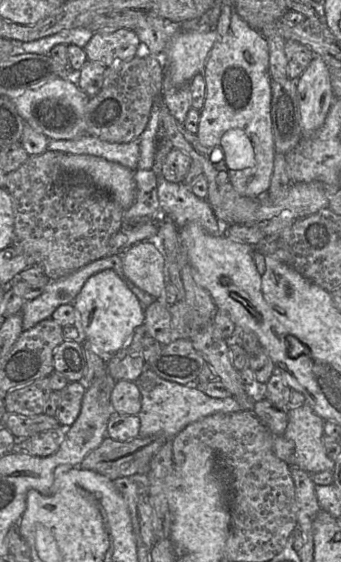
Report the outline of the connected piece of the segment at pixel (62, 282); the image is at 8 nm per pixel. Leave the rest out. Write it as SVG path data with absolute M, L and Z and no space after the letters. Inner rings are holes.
M108 255L96 261L93 261L82 268L72 272L66 277L59 280L51 280L45 287L43 293L35 299L29 300L24 303L21 313L23 317L23 330L29 330L34 327L39 322L52 318L53 312L61 305L64 304L73 304L76 296L81 291L85 282L94 274L106 270L112 269L114 270L119 277L127 284L129 289L134 293L134 295L138 298L140 303L145 307L151 305L156 299L143 291L139 287L137 287L124 273L122 266L122 255Z

